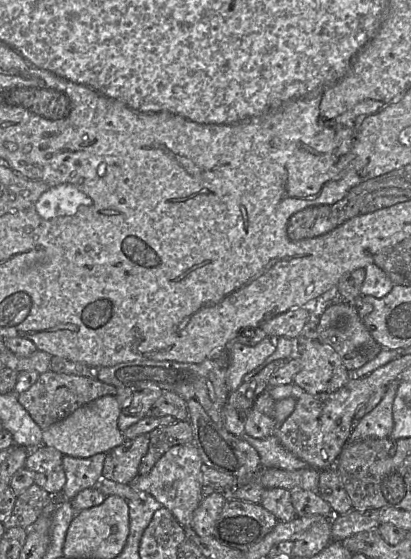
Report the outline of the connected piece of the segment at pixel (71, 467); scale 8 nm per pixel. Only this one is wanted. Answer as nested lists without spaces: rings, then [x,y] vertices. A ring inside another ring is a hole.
[[[98,453],[88,458],[63,455],[62,468],[66,483],[61,497],[70,501],[80,491],[95,487],[102,478],[106,453]]]

